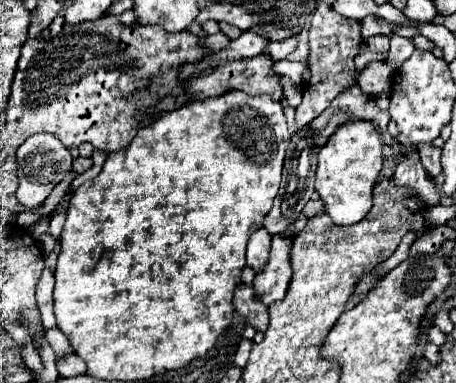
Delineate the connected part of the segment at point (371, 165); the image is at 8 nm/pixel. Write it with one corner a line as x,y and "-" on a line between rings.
357,121
345,123
333,133
333,139
319,151
315,189
325,203
325,211
337,225
353,225
371,209
371,191
383,169
381,137
373,123

